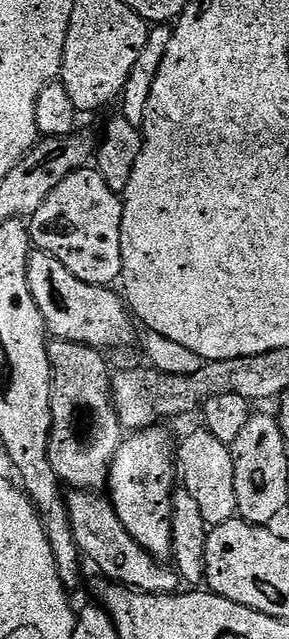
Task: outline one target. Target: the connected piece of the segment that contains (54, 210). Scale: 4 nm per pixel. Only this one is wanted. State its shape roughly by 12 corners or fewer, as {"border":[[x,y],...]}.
{"border":[[67,174],[28,221],[75,278],[121,279],[122,197]]}

